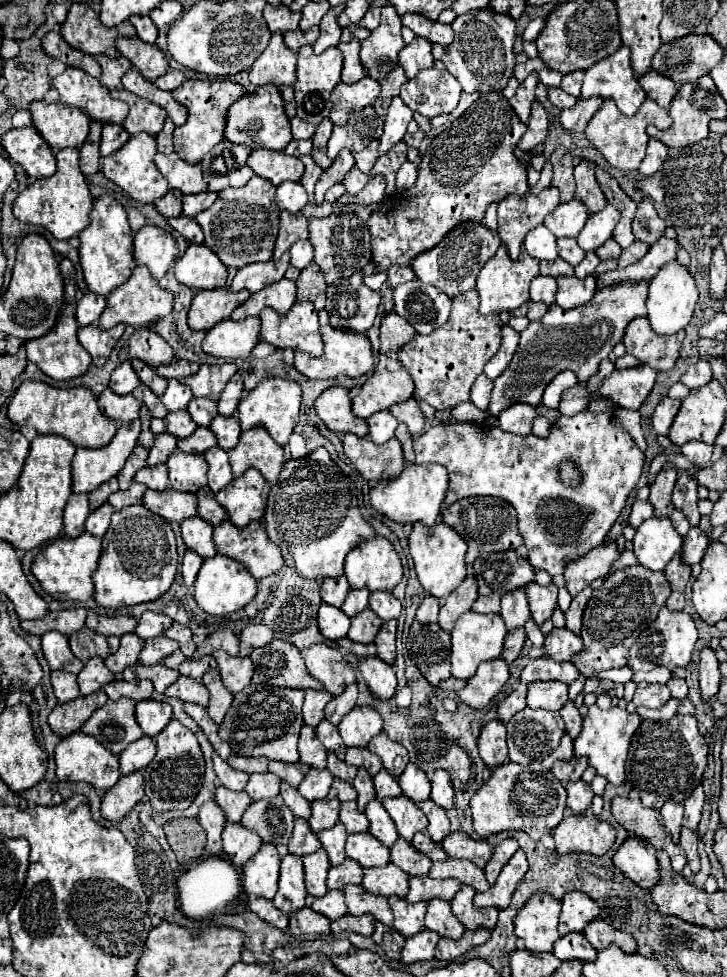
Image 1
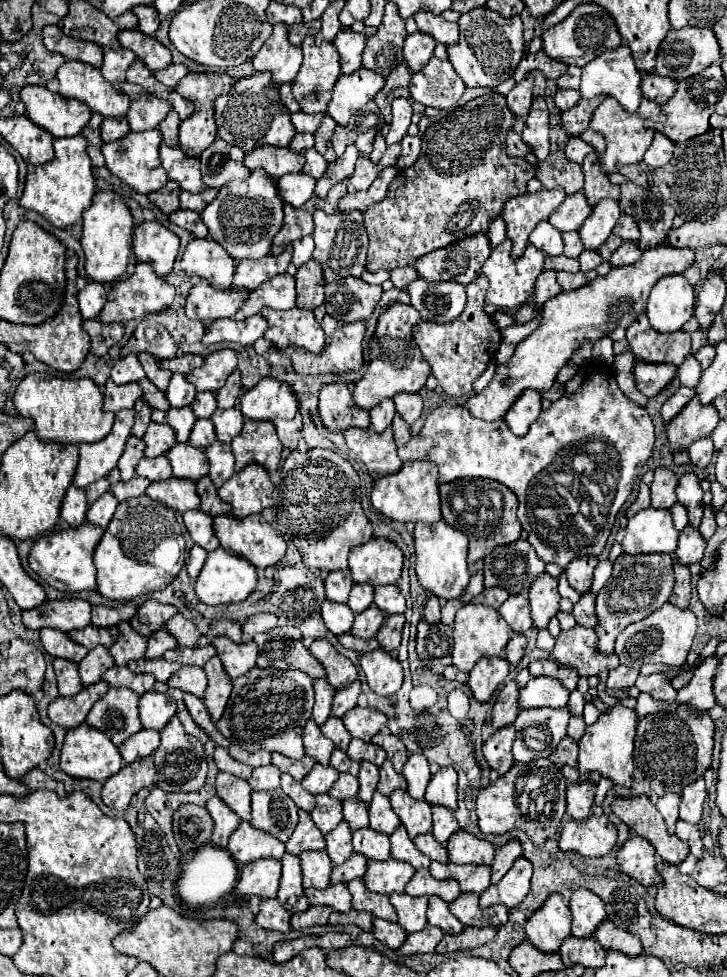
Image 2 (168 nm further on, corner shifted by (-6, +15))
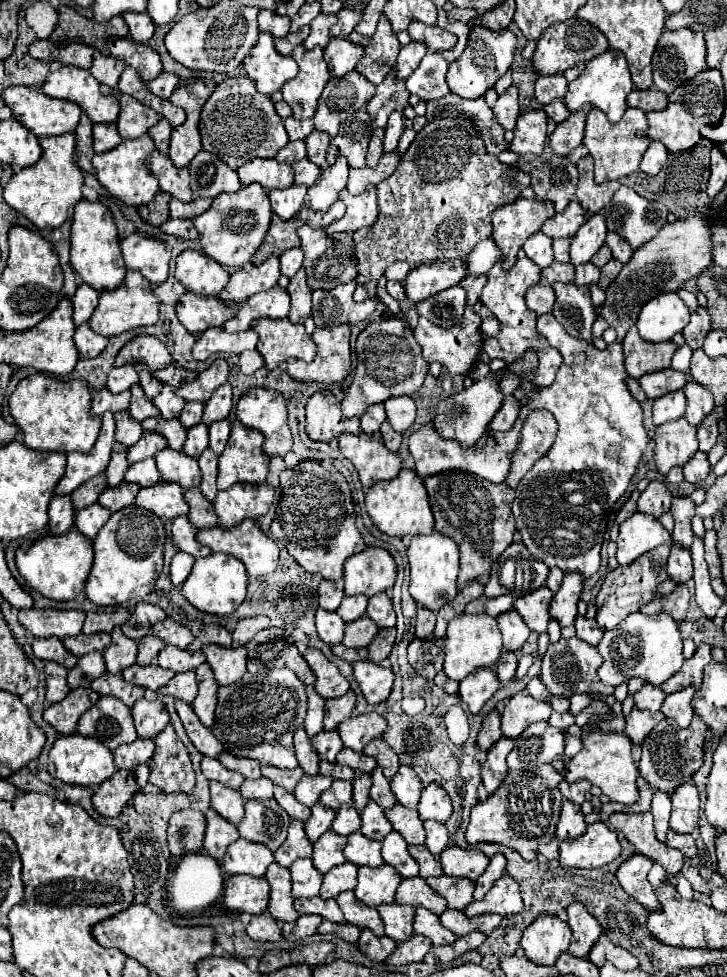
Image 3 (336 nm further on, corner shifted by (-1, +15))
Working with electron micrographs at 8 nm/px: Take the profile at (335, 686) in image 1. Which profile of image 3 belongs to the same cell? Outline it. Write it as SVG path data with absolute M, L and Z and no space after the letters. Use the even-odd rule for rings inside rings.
M307 649L303 653L307 665L311 667L313 675L315 675L315 691L319 691L319 695L323 699L333 699L333 697L341 697L343 693L349 691L349 683L347 679L339 673L339 669L319 651L319 649Z

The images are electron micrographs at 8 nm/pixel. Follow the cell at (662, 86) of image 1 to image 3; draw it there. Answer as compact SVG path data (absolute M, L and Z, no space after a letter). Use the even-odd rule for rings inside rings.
M649 89L649 91L631 91L629 97L627 97L627 105L629 107L639 107L643 111L659 111L659 109L665 109L667 107L667 95L663 95L661 91L655 91L655 89Z

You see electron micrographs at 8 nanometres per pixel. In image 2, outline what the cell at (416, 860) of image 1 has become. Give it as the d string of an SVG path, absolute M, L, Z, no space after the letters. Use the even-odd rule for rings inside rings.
M400 825L392 835L390 835L390 855L394 859L406 861L410 863L414 869L428 869L430 865L430 857L424 857L416 845L412 843L412 839L408 837L404 825Z

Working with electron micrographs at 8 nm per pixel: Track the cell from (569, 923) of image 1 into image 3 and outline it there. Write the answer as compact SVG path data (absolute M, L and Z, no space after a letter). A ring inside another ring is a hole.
M571 903L567 907L567 915L569 915L567 923L573 931L569 953L575 957L587 957L601 935L601 925L593 915L587 913L587 909L581 903Z

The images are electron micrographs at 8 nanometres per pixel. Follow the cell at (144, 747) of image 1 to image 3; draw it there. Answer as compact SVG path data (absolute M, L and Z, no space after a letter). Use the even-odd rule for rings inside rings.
M135 739L133 743L119 745L119 749L115 749L115 765L117 769L133 771L137 765L149 763L149 759L153 757L153 751L155 751L153 741Z

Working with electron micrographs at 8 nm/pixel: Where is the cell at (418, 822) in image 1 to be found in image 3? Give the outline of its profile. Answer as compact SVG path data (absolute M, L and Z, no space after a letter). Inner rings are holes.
M395 805L393 809L385 811L385 817L393 825L393 829L397 833L401 833L401 837L409 845L421 845L421 843L425 843L423 821L419 819L419 815L417 815L415 809L407 809L403 805Z

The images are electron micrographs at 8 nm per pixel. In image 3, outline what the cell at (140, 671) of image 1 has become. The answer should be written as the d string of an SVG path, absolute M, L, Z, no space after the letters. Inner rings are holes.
M131 665L131 667L123 669L123 679L125 681L129 681L133 685L139 685L143 689L151 689L151 691L157 691L159 687L167 685L173 675L175 675L173 671L167 671L159 665L149 665L149 667Z

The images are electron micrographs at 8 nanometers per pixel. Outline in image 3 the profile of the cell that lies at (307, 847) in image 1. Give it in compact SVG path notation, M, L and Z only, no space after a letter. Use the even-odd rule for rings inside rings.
M291 821L289 835L287 835L285 843L273 855L275 855L275 861L281 867L289 867L295 859L311 857L311 853L313 853L313 845L309 843L309 839L305 835L303 823L301 821Z

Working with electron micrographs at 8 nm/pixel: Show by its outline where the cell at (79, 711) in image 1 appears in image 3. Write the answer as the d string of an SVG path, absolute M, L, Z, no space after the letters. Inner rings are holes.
M75 689L75 691L69 691L69 695L55 703L55 705L49 705L43 713L43 719L45 723L49 723L59 735L73 735L77 731L77 721L79 717L93 707L93 701L97 701L99 695L95 693L93 697L93 689Z

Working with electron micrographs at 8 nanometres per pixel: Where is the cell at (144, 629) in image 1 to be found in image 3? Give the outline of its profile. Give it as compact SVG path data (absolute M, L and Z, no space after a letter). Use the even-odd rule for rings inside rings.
M137 603L133 613L131 613L131 619L121 629L129 639L139 641L145 635L149 635L151 625L161 621L161 619L165 619L163 609L159 609L157 605L151 605L151 603Z

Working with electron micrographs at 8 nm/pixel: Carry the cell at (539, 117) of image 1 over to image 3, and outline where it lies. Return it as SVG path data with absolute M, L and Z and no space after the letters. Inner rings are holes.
M525 111L517 117L515 137L509 149L517 155L541 155L547 139L547 115L545 111Z

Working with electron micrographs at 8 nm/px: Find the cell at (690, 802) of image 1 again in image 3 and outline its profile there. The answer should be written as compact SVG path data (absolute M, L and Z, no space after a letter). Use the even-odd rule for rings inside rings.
M687 781L671 793L671 819L669 827L677 833L693 833L699 819L699 791L695 783Z

